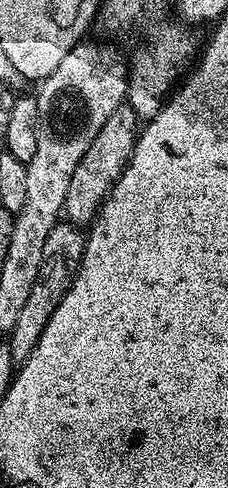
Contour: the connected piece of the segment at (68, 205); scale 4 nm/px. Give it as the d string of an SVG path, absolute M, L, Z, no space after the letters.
M121 105L118 109L114 109L114 113L110 113L106 125L98 129L98 137L94 137L90 149L86 149L86 154L83 155L82 161L78 161L78 166L74 168L74 173L70 177L62 212L67 222L88 225L95 219L100 206L104 204L105 197L124 171L125 163L132 156L132 146L136 144L137 134L138 120L132 107Z

